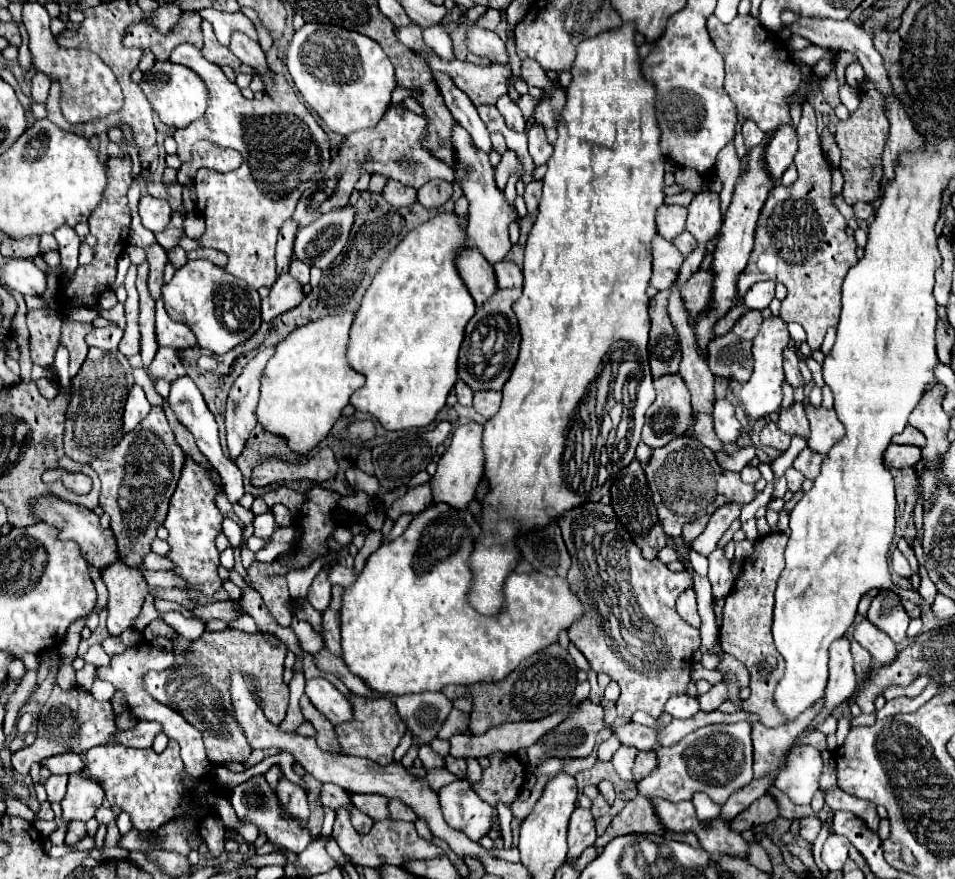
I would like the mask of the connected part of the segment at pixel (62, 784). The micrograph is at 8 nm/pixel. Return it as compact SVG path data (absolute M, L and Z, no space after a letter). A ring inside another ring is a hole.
M50 775L48 777L44 787L46 787L50 803L60 803L62 801L62 797L66 793L66 781L68 781L68 775Z

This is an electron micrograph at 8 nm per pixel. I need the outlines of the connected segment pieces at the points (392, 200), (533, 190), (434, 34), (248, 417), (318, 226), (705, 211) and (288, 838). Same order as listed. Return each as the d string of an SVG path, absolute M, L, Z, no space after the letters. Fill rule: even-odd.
M388 181L386 189L384 189L384 199L392 205L392 207L408 207L416 201L416 189L406 187L398 181Z
M532 181L530 185L526 185L526 193L524 193L524 201L528 205L528 211L534 213L538 209L538 201L542 197L542 183L540 181Z
M442 25L438 27L426 27L424 29L424 41L428 47L432 47L442 59L454 59L454 53L452 53L452 41L450 41L450 35L444 31Z
M274 347L260 349L230 389L226 403L226 443L232 461L236 461L236 457L242 453L248 435L256 427L254 409L260 397L260 375L272 353Z
M346 205L340 211L320 215L308 227L300 227L294 239L294 257L310 267L326 269L348 243L354 215L356 207Z
M714 191L696 193L692 203L688 205L686 229L696 237L698 247L688 259L684 259L684 267L680 269L680 279L678 279L680 287L702 263L704 253L706 253L706 243L716 239L720 225L722 225L722 213L720 213L719 194Z
M254 775L252 779L236 785L230 793L230 803L232 803L238 817L250 819L250 823L254 823L260 831L264 831L268 835L268 841L272 841L272 843L278 843L278 845L294 851L294 853L302 853L312 843L308 827L300 827L298 821L290 821L284 817L282 807L278 805L278 797L268 787L264 775Z

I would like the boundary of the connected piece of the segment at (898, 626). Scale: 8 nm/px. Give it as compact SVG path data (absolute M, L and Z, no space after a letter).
M882 589L878 597L872 599L872 605L868 609L868 621L876 625L880 631L884 631L894 643L900 643L906 639L908 629L908 615L900 603L900 597L892 589Z

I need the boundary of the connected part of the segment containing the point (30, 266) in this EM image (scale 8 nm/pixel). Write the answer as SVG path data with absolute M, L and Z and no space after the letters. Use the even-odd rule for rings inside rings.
M6 259L4 279L8 287L22 295L42 295L46 291L46 275L34 265L34 261Z

